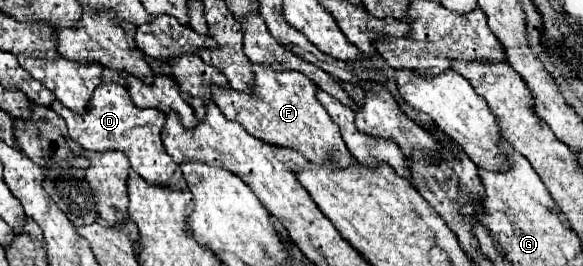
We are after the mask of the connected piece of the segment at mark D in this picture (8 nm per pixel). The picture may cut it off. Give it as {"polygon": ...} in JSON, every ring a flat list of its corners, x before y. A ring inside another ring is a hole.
{"polygon":[[102,82,100,86,96,86,84,114,76,114,76,112,68,110,58,100,52,102,50,108,64,118,70,138,74,142,78,142,82,148,96,150,96,152,122,150,128,156,132,168,148,182,176,186,176,188,186,186,180,166,172,160,172,156,168,156,168,152,164,150,162,140,160,140,160,130,166,122,166,114,156,108,142,110,142,108,134,106,124,86,120,86,116,82]]}

